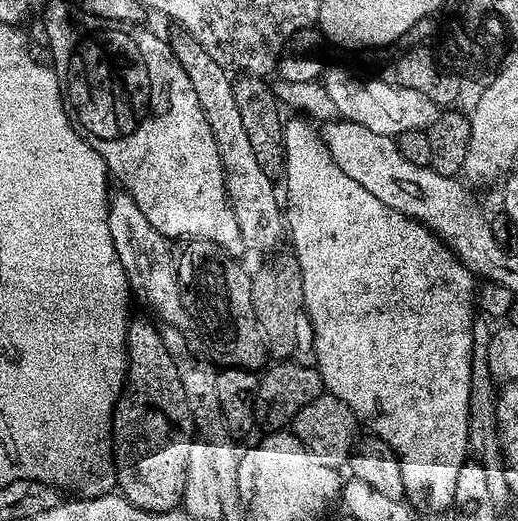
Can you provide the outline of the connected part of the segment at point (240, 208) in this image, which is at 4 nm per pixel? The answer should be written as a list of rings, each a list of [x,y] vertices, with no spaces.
[[[174,28],[168,34],[168,41],[180,68],[184,68],[188,76],[188,84],[192,84],[192,92],[196,92],[196,100],[200,100],[200,108],[204,108],[204,120],[208,120],[212,136],[216,136],[226,195],[232,212],[236,212],[236,224],[240,224],[243,243],[249,249],[251,246],[254,250],[273,251],[273,246],[284,238],[284,210],[280,205],[279,191],[278,194],[274,191],[275,179],[266,175],[264,168],[260,168],[260,163],[252,153],[248,132],[244,132],[244,124],[240,124],[240,108],[236,108],[231,75],[227,67],[216,64],[216,60],[212,60],[212,56],[208,56],[208,52],[204,52],[202,45],[186,30]]]

